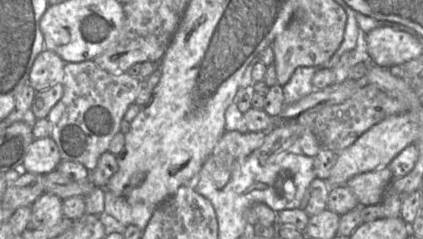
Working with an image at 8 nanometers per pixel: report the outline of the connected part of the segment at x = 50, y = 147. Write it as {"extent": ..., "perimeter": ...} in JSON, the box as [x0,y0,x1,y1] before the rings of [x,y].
{"extent":[23,137,61,174],"perimeter":[[[51,137],[34,139],[23,160],[26,172],[48,174],[61,162],[58,147]]]}

